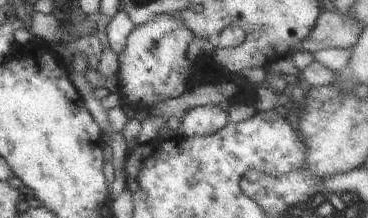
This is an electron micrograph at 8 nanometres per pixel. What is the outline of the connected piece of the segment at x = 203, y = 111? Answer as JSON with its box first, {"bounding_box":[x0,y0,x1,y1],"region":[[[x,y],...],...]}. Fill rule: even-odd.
{"bounding_box":[179,105,229,135],"region":[[[219,105],[193,107],[183,114],[179,135],[209,135],[223,128],[229,122],[227,117],[227,108]]]}

